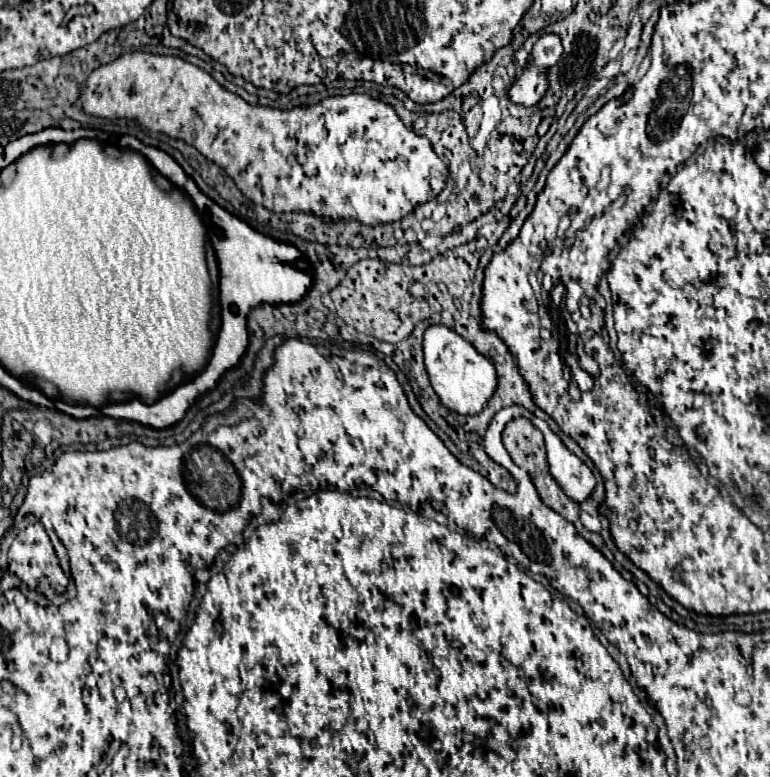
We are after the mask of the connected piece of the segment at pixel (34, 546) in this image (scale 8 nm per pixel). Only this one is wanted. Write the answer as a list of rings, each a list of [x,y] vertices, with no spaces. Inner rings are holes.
[[[33,526],[15,536],[13,546],[7,554],[7,574],[9,578],[13,574],[27,578],[27,586],[35,590],[43,582],[69,584],[69,578],[59,566],[59,558],[47,532]]]

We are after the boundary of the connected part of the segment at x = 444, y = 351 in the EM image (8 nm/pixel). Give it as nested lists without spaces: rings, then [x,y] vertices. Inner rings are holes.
[[[429,326],[423,336],[423,354],[429,382],[445,408],[457,414],[479,414],[485,408],[497,388],[497,372],[469,342],[447,326]]]

